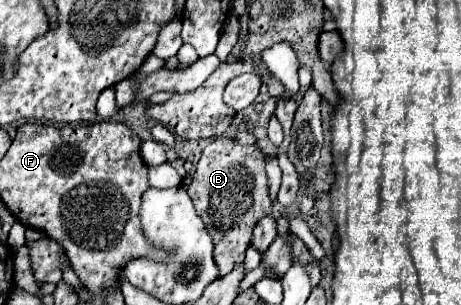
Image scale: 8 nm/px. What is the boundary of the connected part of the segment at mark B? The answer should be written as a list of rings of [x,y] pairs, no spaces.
[[[218,137],[202,151],[196,165],[188,195],[192,197],[196,213],[202,217],[206,231],[214,241],[214,263],[218,267],[218,277],[230,273],[230,269],[244,261],[256,223],[272,211],[264,163],[266,157],[256,145],[240,145],[236,139]]]

